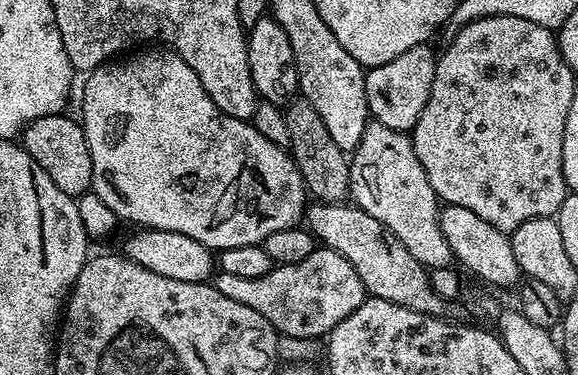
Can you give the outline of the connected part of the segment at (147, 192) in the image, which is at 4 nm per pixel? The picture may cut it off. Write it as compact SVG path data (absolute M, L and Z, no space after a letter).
M146 47L141 51L131 52L121 59L111 59L97 69L89 70L87 77L90 78L82 89L80 124L88 139L92 155L92 192L111 208L118 219L123 222L131 221L131 226L134 227L180 231L180 235L189 235L191 239L196 239L196 243L204 243L204 247L212 251L221 251L228 247L261 245L264 239L268 239L268 235L272 235L272 231L293 229L303 220L304 210L308 205L308 192L289 152L272 143L272 139L264 139L264 135L260 135L260 131L256 131L256 127L250 121L241 121L220 111L216 103L212 103L208 91L204 91L200 75L196 75L196 71L192 71L192 67L188 67L188 63L184 63L182 56L173 49Z

